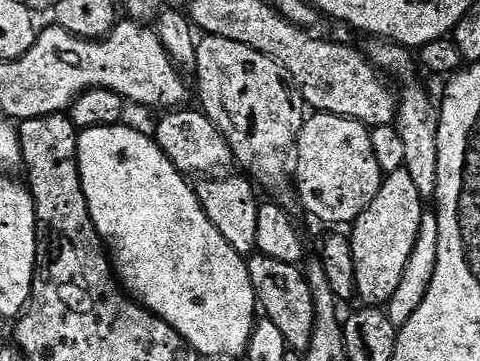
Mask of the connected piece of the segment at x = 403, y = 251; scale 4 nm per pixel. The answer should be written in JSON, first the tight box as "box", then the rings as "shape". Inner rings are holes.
{"box":[348,167,423,307],"shape":[[[403,167],[383,176],[376,199],[372,199],[354,220],[348,236],[352,243],[352,259],[356,259],[357,296],[363,297],[367,306],[382,307],[393,302],[396,287],[400,287],[400,279],[404,279],[404,267],[408,267],[408,259],[412,259],[423,212],[420,191],[416,191],[412,175]]]}

